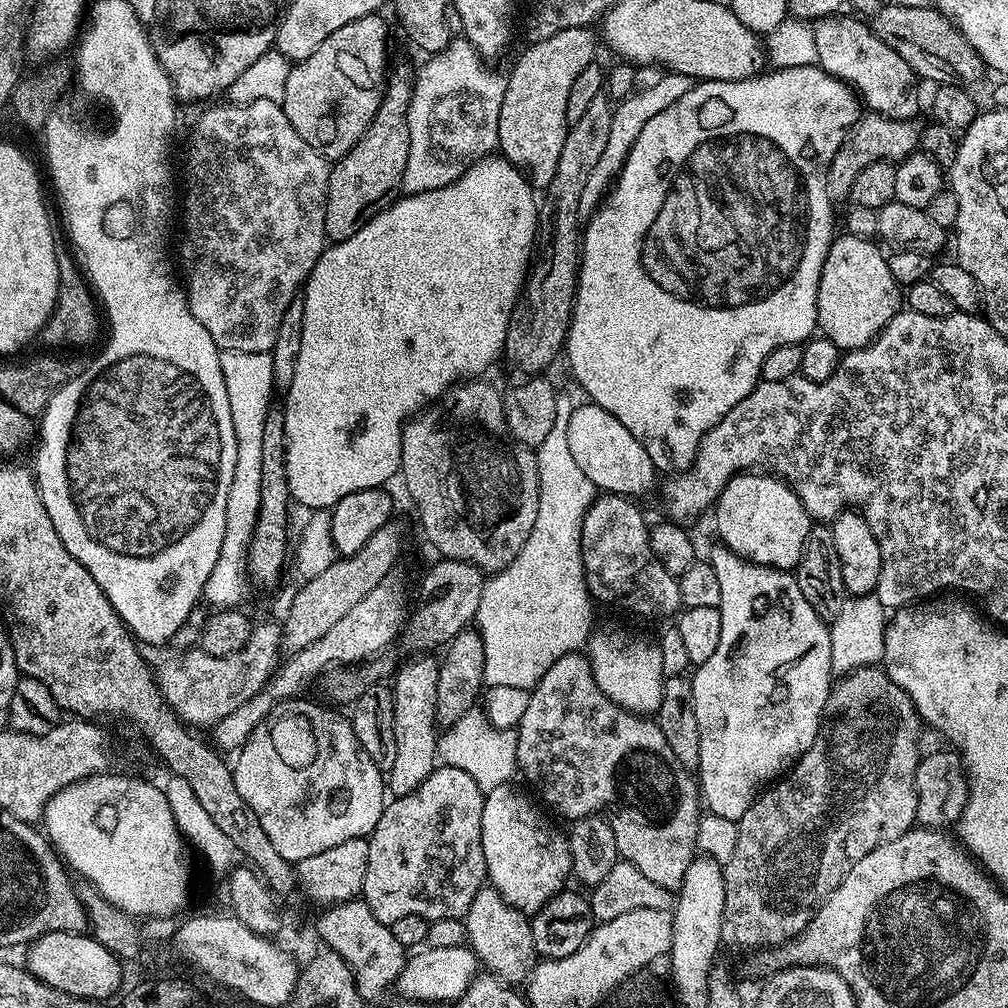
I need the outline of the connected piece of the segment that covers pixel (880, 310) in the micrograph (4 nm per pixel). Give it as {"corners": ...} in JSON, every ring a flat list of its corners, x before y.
{"corners":[[837,235,826,254,818,282,816,323,819,331,841,350,864,348,901,308,902,288,894,274,890,274,885,249,875,239]]}

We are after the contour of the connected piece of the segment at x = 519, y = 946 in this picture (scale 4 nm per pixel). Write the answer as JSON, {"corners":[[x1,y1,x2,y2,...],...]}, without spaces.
{"corners":[[491,886,481,888,470,902,470,910,463,919,468,931,467,943,476,954,477,961,484,964,489,973,509,986,520,986,532,974,538,957,534,946,532,921,525,913,518,911,498,890]]}

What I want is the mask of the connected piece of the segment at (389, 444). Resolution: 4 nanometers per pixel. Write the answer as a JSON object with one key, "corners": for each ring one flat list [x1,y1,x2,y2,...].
{"corners":[[489,154,469,164,468,169,453,184,438,190,426,190,401,195,374,218,370,218,350,238,329,243,318,258,314,270,304,282,304,317,302,318,302,350,294,382,282,401,284,410,284,466,288,494,307,510,330,510,346,494,354,490,384,488,392,475,400,472,402,434,405,423,417,412,423,412,433,400,439,400,453,384,465,378,476,378,491,366,504,351,504,341,510,335,508,319,512,307,521,299,525,279,534,256,538,196,525,173,500,154]]}

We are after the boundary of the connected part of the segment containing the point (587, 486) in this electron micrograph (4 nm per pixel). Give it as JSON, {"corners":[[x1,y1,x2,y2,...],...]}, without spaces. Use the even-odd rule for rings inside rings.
{"corners":[[564,394,556,397,556,413,554,426,546,434,536,453,538,478,538,518,534,518,534,530,530,530,530,538,526,538,526,546,518,550,518,558,510,562,501,572,489,575,484,582,482,602,478,602,478,610,474,621,485,646,484,684,487,687,516,686,529,690,562,658,571,652,580,652,587,645,588,637,594,631,592,624,592,608,594,601,588,595,588,583,584,577,582,562,582,522,586,518,586,510,595,502,598,490,574,459,570,451,570,441,566,430,570,426,574,401]]}

